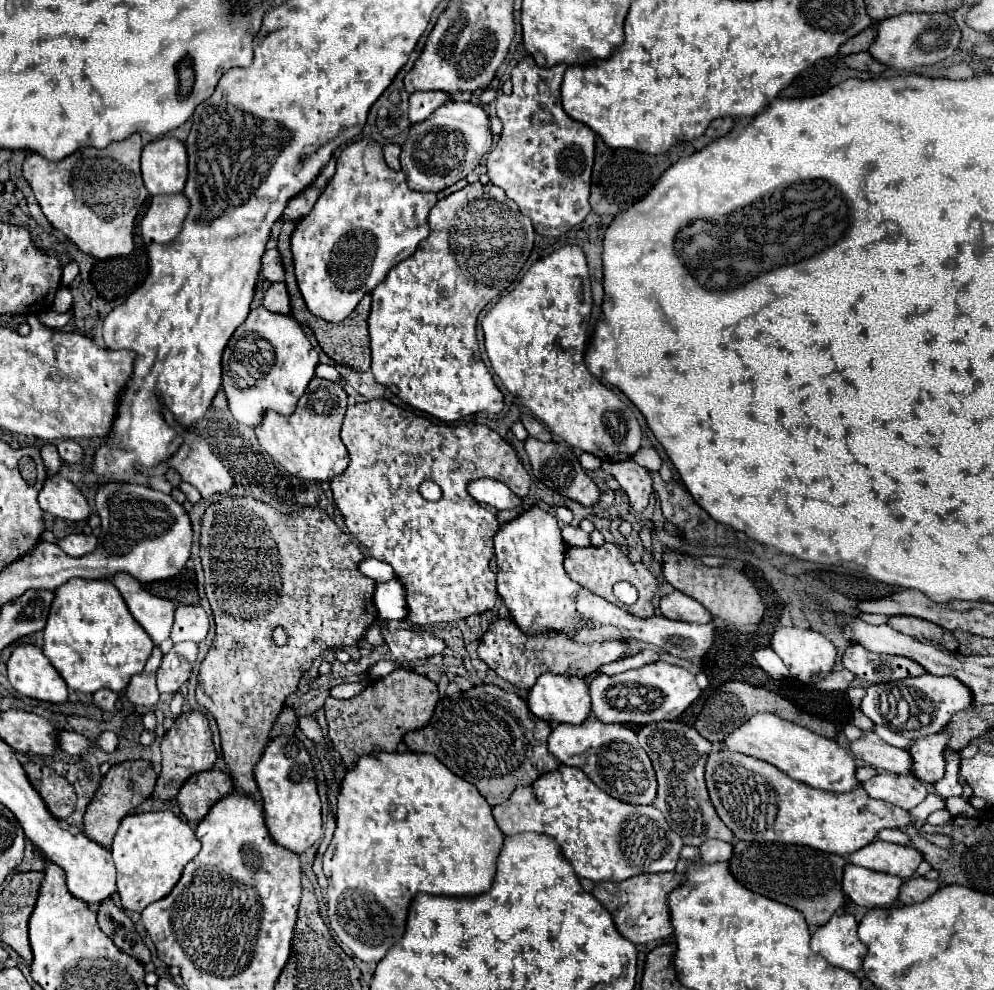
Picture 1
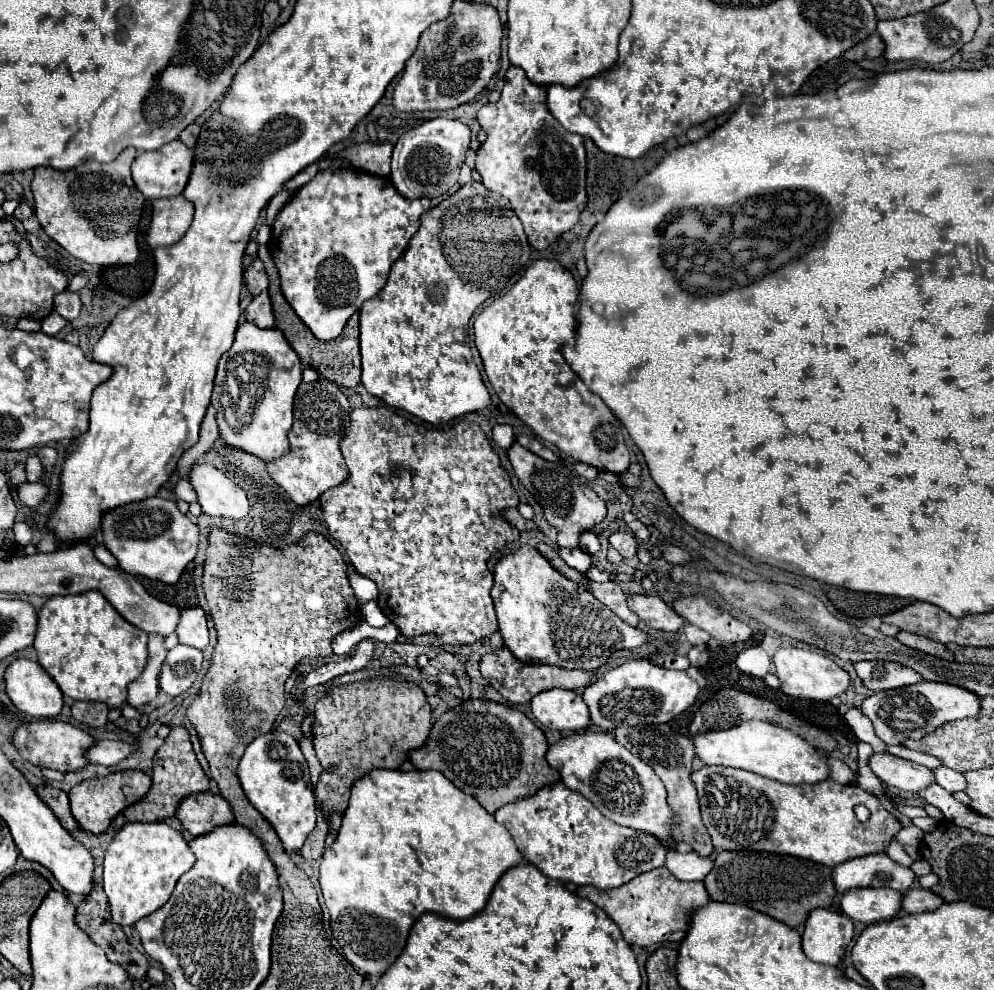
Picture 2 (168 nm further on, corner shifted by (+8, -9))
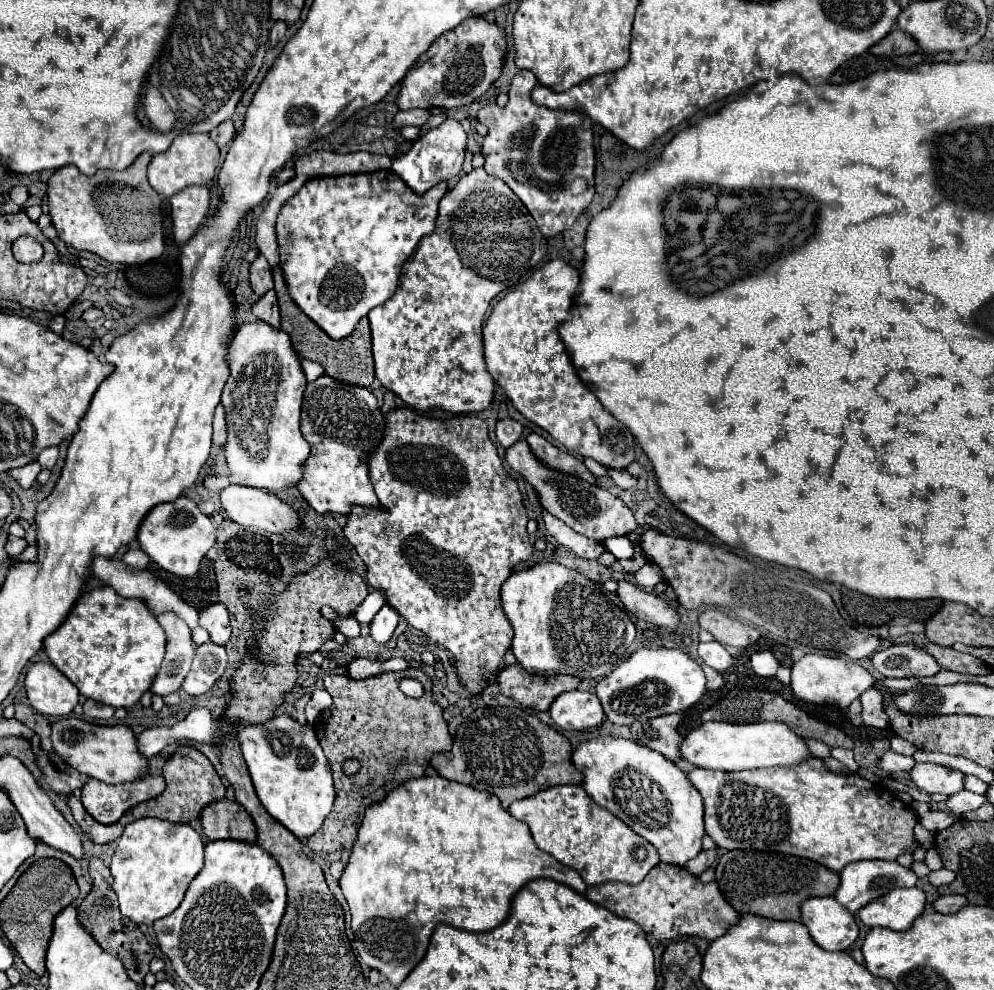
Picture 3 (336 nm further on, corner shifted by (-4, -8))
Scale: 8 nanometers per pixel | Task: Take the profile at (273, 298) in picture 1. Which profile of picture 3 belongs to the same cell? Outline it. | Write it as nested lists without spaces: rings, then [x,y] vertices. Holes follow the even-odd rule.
[[[269,290],[265,296],[261,296],[255,304],[253,304],[253,314],[267,322],[273,328],[279,328],[279,306],[277,306],[277,296],[273,290]]]

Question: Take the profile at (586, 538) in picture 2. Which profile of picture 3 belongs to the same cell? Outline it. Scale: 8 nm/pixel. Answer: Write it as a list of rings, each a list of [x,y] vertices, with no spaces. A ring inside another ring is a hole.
[[[619,536],[619,538],[613,538],[613,540],[605,540],[605,548],[617,560],[621,560],[621,558],[633,558],[635,556],[635,544],[627,536]]]

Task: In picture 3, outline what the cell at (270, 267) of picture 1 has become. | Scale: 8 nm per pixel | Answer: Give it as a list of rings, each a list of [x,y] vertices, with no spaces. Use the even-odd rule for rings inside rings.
[[[257,256],[255,262],[249,266],[249,284],[251,284],[251,290],[257,294],[257,296],[263,296],[265,292],[273,290],[273,276],[271,276],[271,268],[265,260],[265,256]]]

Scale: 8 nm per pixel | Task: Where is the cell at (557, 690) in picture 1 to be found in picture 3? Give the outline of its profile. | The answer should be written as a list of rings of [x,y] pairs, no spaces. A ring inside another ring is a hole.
[[[571,690],[551,704],[551,720],[563,730],[587,730],[599,726],[605,718],[599,698],[593,692]]]

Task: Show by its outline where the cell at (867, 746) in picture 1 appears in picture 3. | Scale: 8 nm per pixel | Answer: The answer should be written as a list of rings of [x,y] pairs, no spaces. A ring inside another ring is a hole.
[[[915,764],[909,774],[913,784],[927,794],[939,792],[945,796],[953,796],[963,790],[965,774],[959,770],[951,770],[937,764]]]

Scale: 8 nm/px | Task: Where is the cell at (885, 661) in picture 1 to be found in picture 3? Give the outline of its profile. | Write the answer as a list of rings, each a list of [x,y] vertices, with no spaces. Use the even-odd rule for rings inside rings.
[[[911,642],[893,644],[875,652],[871,658],[877,672],[887,678],[911,678],[911,676],[933,676],[941,670],[933,656],[929,656],[921,646]]]

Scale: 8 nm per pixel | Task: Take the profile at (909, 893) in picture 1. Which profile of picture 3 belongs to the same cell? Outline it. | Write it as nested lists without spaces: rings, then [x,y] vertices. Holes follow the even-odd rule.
[[[949,894],[949,896],[937,898],[933,906],[941,914],[953,914],[953,912],[959,912],[963,906],[967,906],[967,898],[961,894]]]

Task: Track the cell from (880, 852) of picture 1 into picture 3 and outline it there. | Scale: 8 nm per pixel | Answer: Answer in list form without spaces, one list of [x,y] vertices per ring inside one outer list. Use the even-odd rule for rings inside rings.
[[[861,860],[861,862],[851,862],[851,864],[847,864],[843,868],[841,884],[839,884],[837,892],[835,892],[835,898],[851,914],[857,914],[863,906],[867,906],[869,902],[885,896],[893,888],[911,888],[915,884],[917,884],[917,876],[909,868],[899,866],[897,862],[889,862],[889,860]]]

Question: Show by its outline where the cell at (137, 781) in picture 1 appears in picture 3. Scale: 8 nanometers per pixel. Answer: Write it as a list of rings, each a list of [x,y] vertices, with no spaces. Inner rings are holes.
[[[145,776],[135,782],[109,786],[99,780],[89,780],[81,790],[81,802],[85,810],[101,824],[117,822],[129,808],[157,798],[165,790],[163,776]]]

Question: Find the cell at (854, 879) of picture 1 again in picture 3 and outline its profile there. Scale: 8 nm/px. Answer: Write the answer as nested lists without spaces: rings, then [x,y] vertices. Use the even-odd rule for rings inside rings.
[[[897,888],[881,900],[861,908],[857,914],[869,928],[883,926],[891,930],[909,930],[915,918],[925,910],[925,892],[919,888]]]

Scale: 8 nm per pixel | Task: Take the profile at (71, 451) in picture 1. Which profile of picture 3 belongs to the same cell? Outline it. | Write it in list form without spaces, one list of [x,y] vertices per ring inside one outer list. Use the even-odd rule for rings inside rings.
[[[53,446],[53,448],[45,448],[41,454],[39,454],[39,464],[41,464],[41,468],[53,468],[55,466],[55,462],[57,462],[57,456],[59,456],[59,448],[57,446]]]

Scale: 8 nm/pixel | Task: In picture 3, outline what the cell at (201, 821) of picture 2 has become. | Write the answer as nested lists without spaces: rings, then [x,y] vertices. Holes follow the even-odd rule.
[[[229,800],[209,804],[201,814],[203,832],[209,840],[239,840],[239,842],[257,842],[255,822],[249,812]]]

